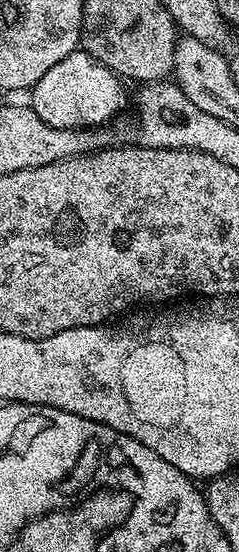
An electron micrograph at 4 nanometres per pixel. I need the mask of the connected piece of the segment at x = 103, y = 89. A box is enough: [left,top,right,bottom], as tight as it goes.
[30,49,124,131]

